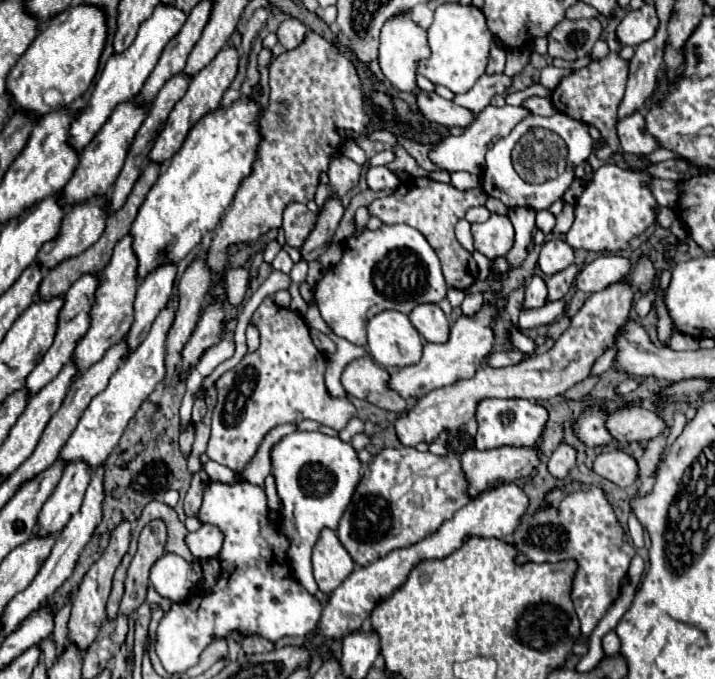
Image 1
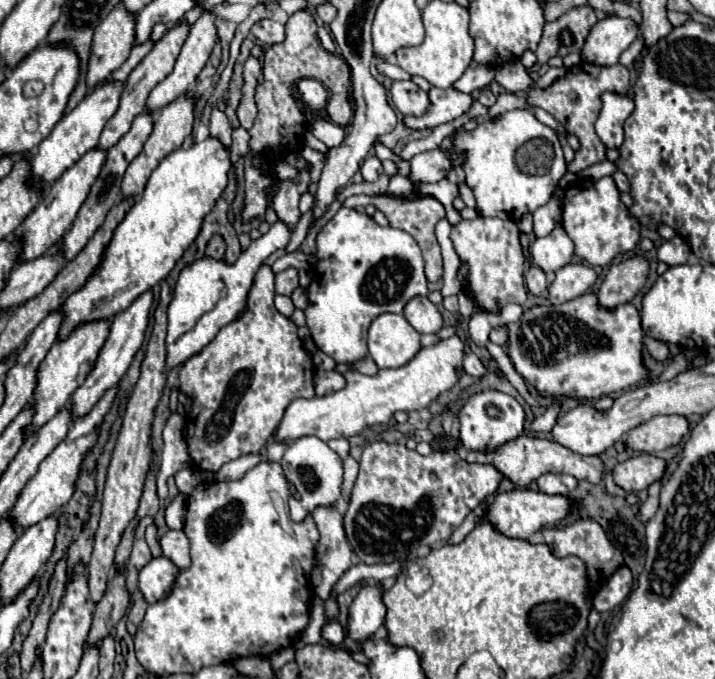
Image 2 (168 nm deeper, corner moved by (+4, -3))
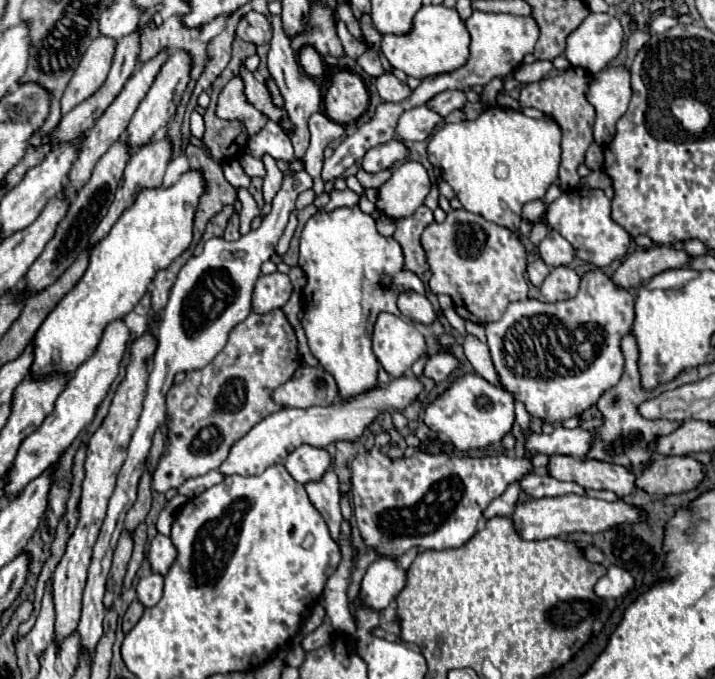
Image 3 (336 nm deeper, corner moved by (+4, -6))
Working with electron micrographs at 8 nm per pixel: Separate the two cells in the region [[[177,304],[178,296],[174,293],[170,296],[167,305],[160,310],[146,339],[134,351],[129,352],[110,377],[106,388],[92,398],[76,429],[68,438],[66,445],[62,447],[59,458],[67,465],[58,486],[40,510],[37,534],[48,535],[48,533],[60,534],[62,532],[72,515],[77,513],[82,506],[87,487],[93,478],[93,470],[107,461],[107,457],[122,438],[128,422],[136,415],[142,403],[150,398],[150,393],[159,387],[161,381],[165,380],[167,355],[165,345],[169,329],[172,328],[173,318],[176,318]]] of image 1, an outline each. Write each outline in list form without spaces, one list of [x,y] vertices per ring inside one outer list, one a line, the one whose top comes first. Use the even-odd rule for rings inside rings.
[[[174,293],[170,296],[167,305],[160,310],[146,339],[134,351],[129,352],[110,377],[106,388],[92,398],[76,429],[60,451],[59,458],[67,464],[74,460],[84,459],[89,463],[90,468],[95,470],[98,465],[105,463],[122,438],[128,422],[136,415],[142,403],[150,398],[150,393],[159,387],[161,381],[165,380],[167,355],[165,345],[169,329],[172,328],[173,318],[176,318],[177,304],[178,296]]]
[[[84,459],[74,460],[66,465],[58,486],[40,510],[37,534],[62,532],[72,515],[82,506],[91,478],[93,469]]]

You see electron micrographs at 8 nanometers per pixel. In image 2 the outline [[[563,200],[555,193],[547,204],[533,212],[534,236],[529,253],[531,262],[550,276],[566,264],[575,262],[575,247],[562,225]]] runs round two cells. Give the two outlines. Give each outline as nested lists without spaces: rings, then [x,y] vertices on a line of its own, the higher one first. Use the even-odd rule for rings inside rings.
[[[555,193],[548,200],[547,204],[537,208],[533,212],[533,233],[534,237],[548,236],[557,225],[562,224],[563,200],[560,200]]]
[[[557,225],[548,236],[534,237],[529,250],[531,262],[550,276],[566,264],[575,262],[575,247],[572,239]]]

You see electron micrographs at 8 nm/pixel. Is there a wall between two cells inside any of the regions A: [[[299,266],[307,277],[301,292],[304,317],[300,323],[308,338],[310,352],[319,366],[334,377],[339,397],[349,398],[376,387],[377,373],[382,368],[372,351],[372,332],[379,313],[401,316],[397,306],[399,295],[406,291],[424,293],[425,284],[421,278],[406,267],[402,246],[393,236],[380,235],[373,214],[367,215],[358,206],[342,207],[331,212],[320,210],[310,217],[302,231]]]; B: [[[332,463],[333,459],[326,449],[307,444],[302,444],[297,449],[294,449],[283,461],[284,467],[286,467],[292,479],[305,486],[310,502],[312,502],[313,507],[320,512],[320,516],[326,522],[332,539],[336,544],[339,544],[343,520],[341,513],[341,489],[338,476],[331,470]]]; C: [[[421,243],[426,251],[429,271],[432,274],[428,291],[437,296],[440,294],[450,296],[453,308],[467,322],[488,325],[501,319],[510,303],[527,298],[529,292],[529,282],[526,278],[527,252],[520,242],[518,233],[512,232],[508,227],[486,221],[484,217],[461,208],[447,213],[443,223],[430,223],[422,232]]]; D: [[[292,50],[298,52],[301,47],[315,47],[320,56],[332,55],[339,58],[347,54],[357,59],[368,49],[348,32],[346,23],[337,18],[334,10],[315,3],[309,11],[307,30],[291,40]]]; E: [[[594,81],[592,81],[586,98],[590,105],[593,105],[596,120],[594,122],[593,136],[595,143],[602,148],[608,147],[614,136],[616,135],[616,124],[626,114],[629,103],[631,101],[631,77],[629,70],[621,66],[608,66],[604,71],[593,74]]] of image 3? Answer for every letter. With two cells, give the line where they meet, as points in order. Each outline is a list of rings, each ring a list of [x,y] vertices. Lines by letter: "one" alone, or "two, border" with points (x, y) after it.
A: one
B: two, border (330, 470), (319, 481), (308, 482), (304, 485)
C: one
D: two, border (337, 18), (334, 21), (335, 31), (345, 53)
E: one

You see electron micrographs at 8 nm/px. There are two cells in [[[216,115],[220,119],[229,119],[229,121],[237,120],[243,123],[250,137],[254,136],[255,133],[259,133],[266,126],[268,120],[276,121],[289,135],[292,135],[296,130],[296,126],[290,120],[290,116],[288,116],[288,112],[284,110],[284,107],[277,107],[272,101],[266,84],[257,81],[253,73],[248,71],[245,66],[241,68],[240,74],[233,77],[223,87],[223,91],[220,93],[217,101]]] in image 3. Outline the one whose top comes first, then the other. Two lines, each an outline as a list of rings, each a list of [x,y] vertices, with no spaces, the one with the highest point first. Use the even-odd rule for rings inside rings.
[[[245,66],[241,68],[240,77],[244,80],[248,101],[258,111],[264,113],[268,120],[276,121],[285,129],[287,134],[292,135],[296,130],[296,126],[290,120],[290,116],[288,116],[288,112],[284,110],[284,107],[277,107],[272,101],[266,84],[257,81],[253,73],[248,71]]]
[[[240,74],[233,77],[223,87],[217,101],[216,115],[220,119],[237,120],[243,123],[250,137],[254,136],[255,133],[259,133],[268,122],[268,117],[258,111],[246,98],[244,80],[242,80]]]

